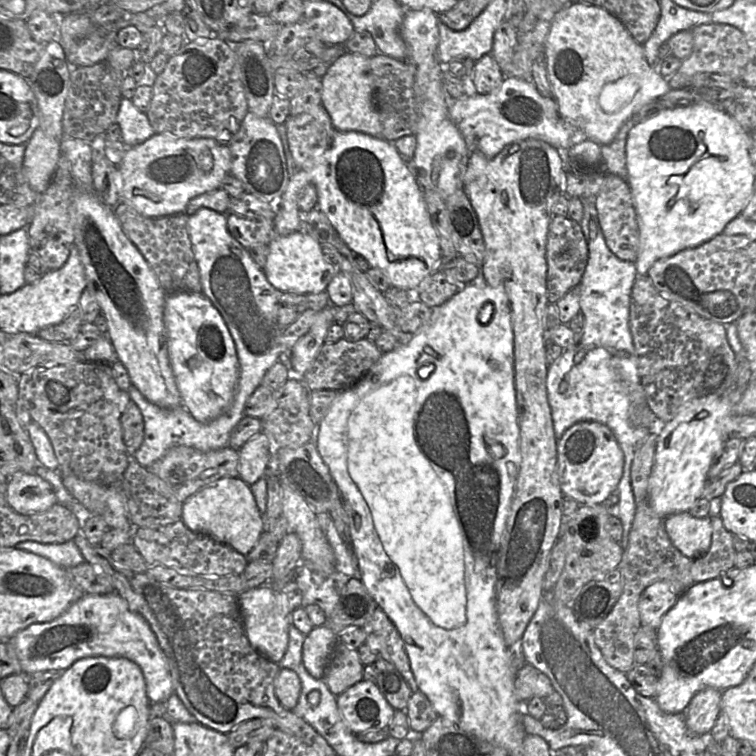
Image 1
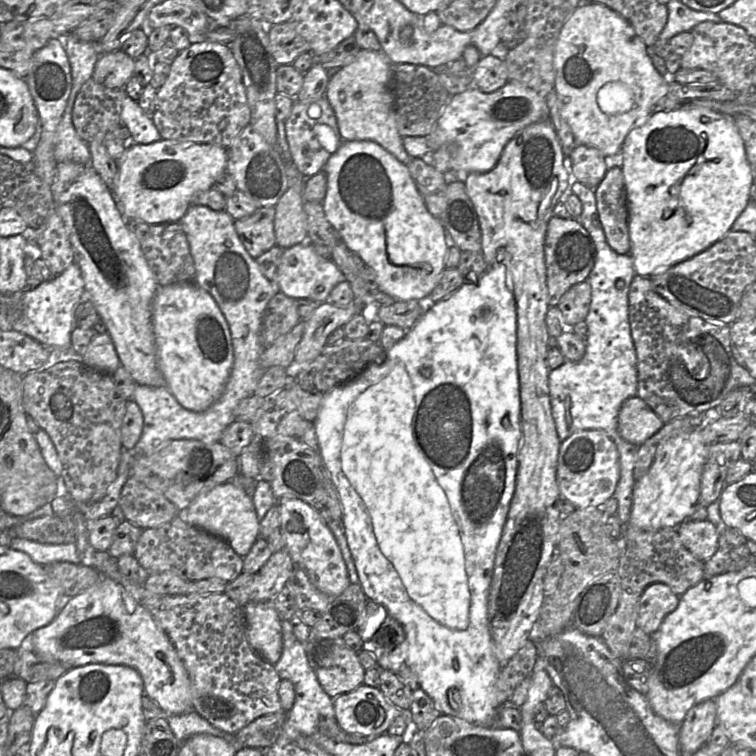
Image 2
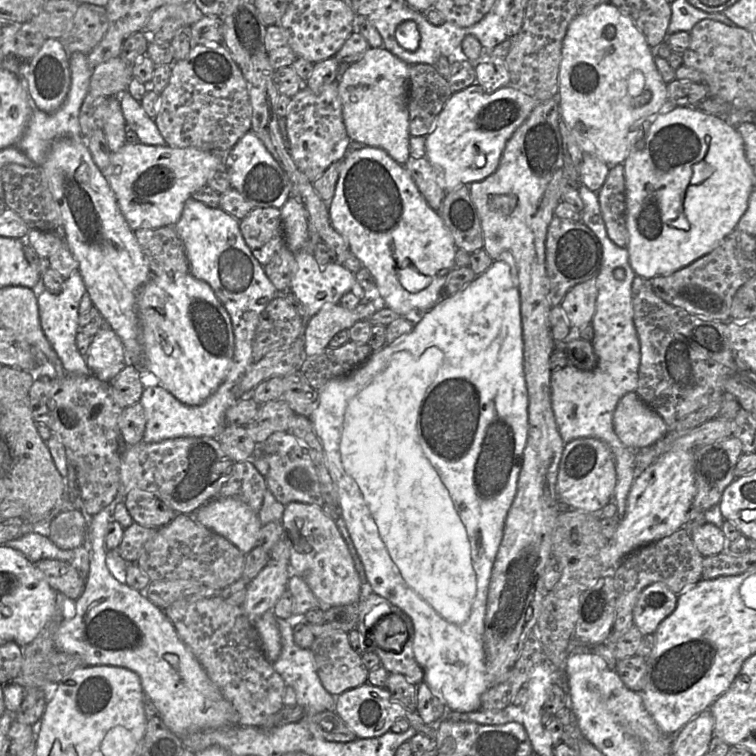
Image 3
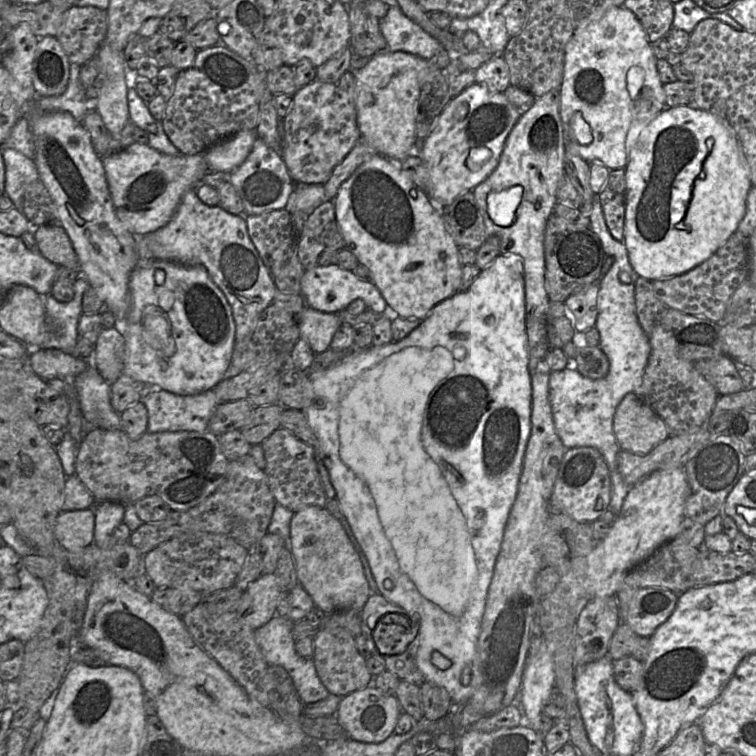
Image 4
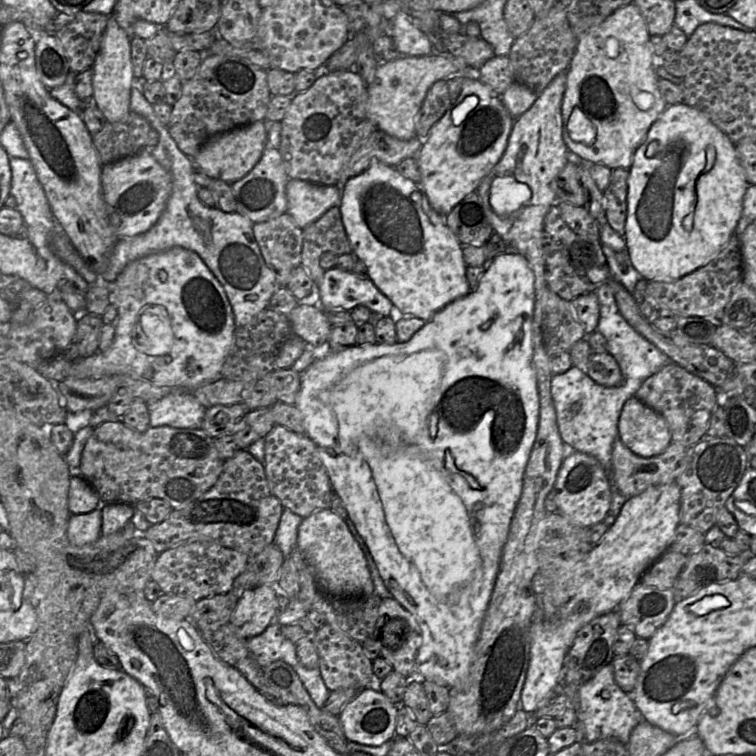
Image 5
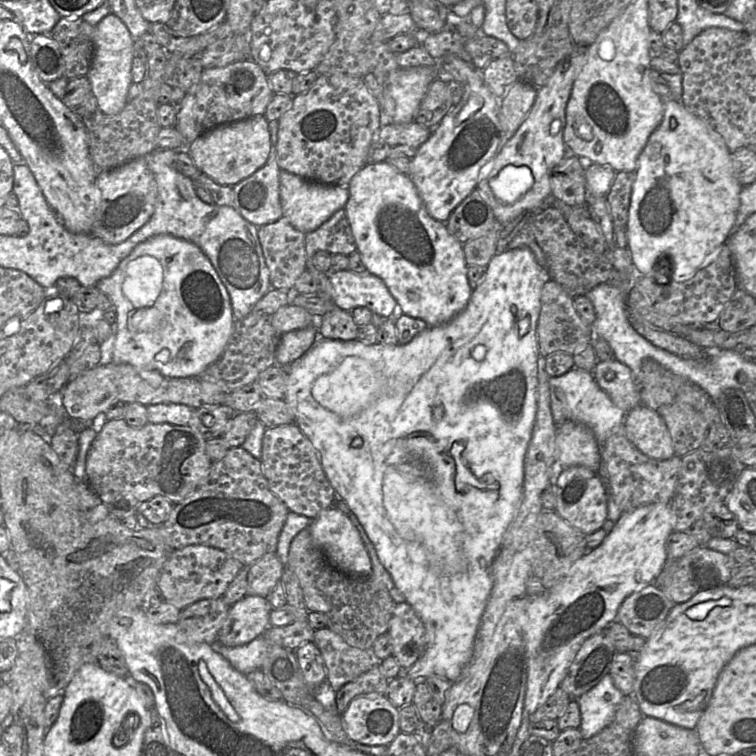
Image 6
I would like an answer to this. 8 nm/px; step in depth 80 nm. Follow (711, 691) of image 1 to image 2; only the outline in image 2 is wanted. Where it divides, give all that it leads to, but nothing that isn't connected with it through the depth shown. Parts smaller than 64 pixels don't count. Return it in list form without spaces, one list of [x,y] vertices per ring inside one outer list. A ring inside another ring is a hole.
[[[709,699],[692,707],[679,726],[679,744],[692,754],[705,745],[717,725],[716,700]]]

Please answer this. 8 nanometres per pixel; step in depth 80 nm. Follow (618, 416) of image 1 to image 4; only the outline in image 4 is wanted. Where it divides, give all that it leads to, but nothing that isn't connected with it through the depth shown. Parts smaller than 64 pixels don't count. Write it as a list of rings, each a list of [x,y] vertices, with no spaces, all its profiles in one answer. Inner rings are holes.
[[[598,195],[591,204],[588,217],[590,228],[598,235],[606,254],[598,282],[598,316],[595,327],[600,333],[600,349],[608,357],[610,369],[602,379],[583,376],[573,364],[561,371],[552,371],[549,381],[550,403],[556,432],[567,449],[593,447],[603,455],[611,478],[610,509],[619,515],[630,486],[624,482],[618,470],[617,456],[621,448],[614,433],[614,416],[623,398],[640,388],[651,347],[636,312],[635,284],[639,275],[629,261],[624,242],[614,239],[609,232]],[[621,272],[629,273],[629,283],[620,280]]]

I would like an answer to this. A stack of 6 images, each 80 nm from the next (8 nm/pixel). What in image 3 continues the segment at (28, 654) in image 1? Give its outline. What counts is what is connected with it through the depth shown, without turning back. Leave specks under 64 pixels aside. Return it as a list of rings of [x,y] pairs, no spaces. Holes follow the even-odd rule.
[[[106,507],[92,516],[90,568],[80,597],[75,600],[75,616],[64,620],[55,634],[57,650],[78,654],[85,665],[114,665],[134,671],[141,679],[144,693],[154,702],[158,716],[181,740],[188,733],[226,726],[239,726],[239,716],[220,689],[210,680],[206,671],[180,639],[174,625],[164,610],[152,603],[144,592],[137,591],[119,582],[110,572],[107,563],[105,536],[113,512]]]

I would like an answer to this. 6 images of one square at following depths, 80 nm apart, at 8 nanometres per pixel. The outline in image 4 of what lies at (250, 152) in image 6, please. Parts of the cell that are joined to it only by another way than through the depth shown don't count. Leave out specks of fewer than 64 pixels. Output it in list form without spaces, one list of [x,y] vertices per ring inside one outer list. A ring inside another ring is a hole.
[[[243,130],[200,154],[204,155],[209,169],[229,174],[246,160],[257,138],[255,130]]]

